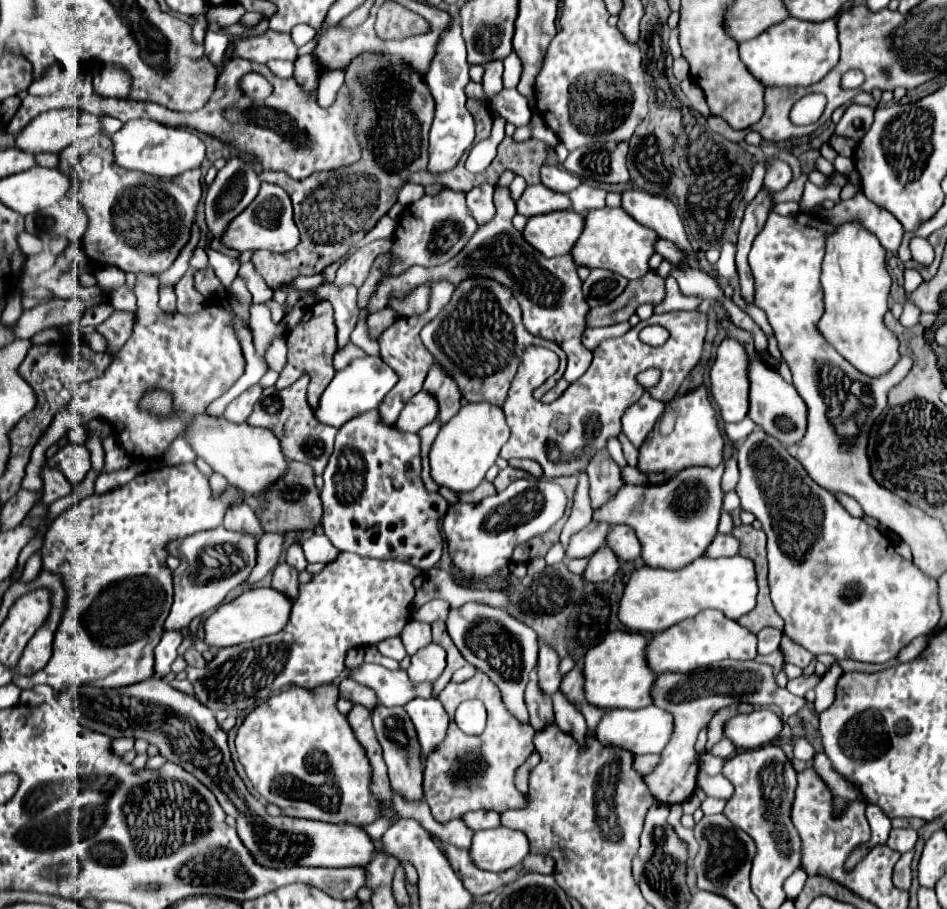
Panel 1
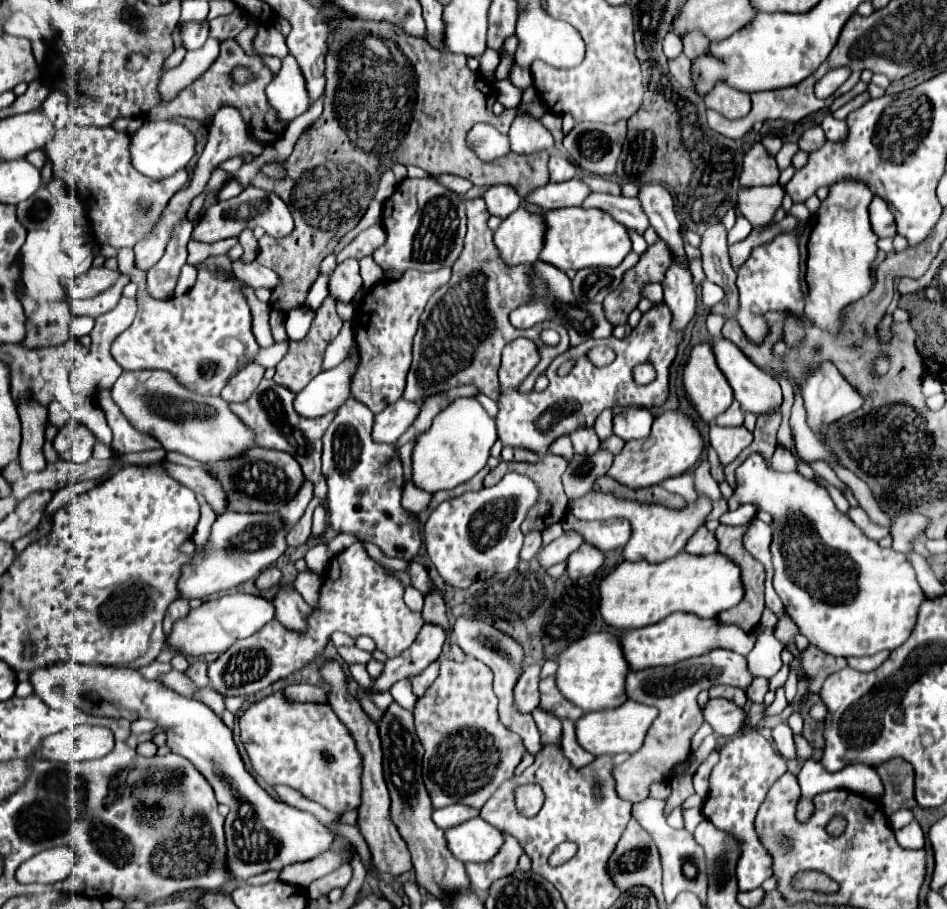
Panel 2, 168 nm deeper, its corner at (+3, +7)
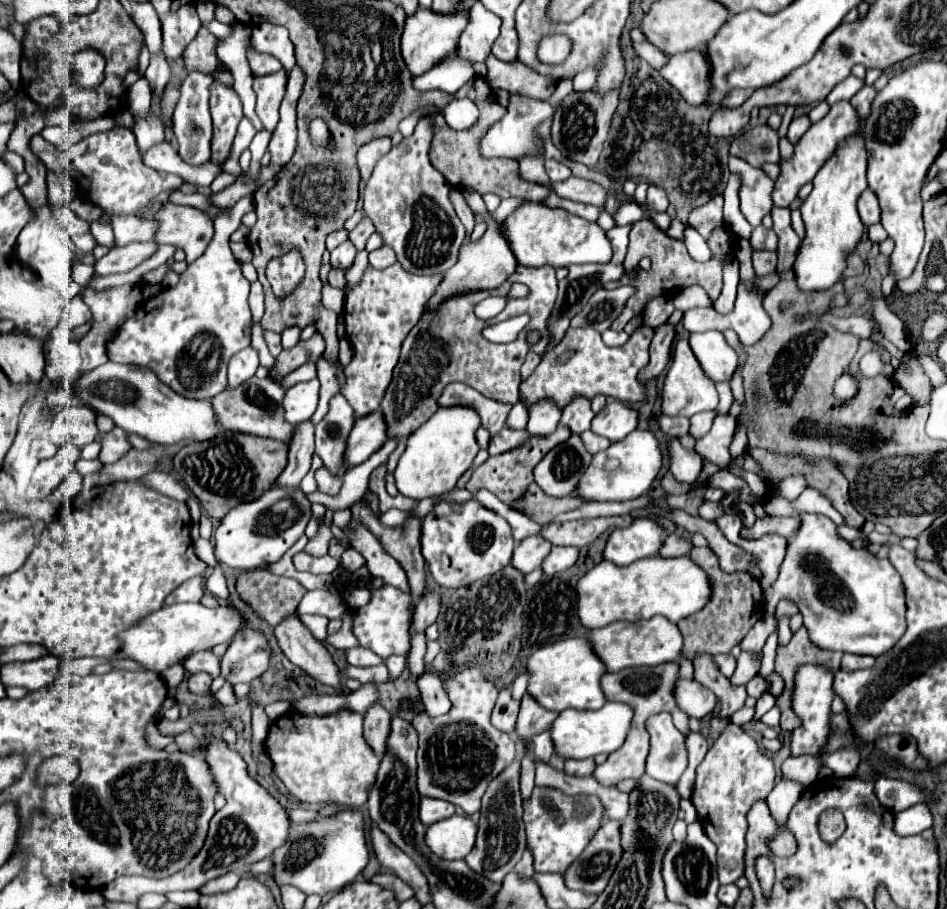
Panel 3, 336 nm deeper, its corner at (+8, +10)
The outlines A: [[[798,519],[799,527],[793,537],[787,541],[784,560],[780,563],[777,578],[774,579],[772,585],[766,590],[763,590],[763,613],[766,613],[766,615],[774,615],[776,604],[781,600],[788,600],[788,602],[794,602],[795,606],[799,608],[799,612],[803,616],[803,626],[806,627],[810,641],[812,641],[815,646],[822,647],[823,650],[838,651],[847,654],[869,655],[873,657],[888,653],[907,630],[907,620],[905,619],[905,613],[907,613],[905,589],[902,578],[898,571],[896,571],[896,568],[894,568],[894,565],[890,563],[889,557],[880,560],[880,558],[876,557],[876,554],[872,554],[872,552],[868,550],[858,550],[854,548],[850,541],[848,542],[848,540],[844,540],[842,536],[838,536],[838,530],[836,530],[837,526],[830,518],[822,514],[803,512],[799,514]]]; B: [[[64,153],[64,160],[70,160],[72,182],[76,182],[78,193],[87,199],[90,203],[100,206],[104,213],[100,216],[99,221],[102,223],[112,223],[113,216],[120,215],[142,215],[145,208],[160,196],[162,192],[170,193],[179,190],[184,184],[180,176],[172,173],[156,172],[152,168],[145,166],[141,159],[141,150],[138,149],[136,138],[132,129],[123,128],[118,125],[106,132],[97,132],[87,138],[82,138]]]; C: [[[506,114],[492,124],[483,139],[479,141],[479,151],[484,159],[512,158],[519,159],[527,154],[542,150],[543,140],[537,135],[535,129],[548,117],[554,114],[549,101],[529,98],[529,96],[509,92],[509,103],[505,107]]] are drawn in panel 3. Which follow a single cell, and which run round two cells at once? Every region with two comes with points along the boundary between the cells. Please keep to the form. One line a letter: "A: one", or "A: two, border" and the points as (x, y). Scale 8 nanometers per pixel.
A: one
B: one
C: one

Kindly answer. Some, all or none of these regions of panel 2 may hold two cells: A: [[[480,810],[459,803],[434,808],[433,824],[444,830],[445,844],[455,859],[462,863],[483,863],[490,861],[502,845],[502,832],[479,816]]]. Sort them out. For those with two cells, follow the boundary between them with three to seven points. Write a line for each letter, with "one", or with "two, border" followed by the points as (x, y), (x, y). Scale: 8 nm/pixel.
A: two, border (478, 816), (468, 818), (444, 830)

